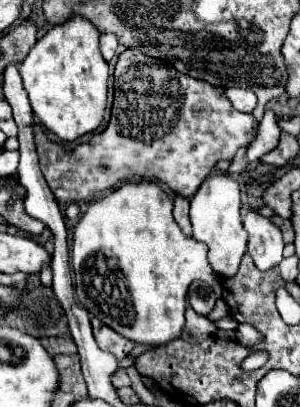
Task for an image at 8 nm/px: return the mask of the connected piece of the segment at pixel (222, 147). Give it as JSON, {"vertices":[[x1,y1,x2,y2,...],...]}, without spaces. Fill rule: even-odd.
{"vertices":[[124,50,118,56,114,70,114,88,118,90,114,94,110,124,102,134,96,134,88,144,78,146,74,152,66,152,60,144,46,140,42,128,34,126,40,170,50,190,56,194,56,200,62,204,100,196,102,192,114,188,116,184,128,180,130,176,140,176,140,178,154,176,160,182,166,182,170,190,180,192,188,198,198,190,200,182,212,172,218,160,232,160,238,148,248,146,254,140,254,130,252,130,254,116,234,110,228,98,222,96,222,88,208,86,208,82,200,82,186,74,180,74,176,68,170,68,168,64,156,58,148,58,138,50],[122,88,150,88,150,94,138,96,136,92]]}

